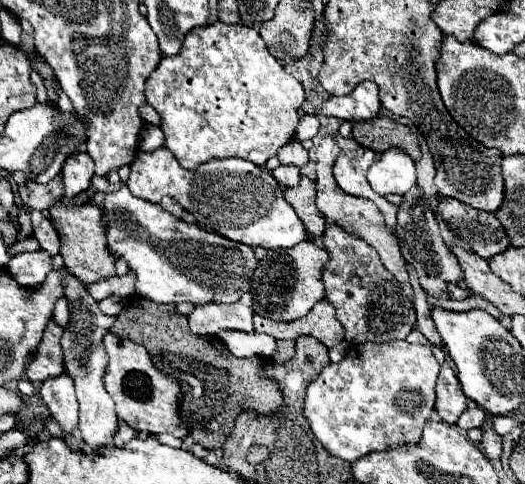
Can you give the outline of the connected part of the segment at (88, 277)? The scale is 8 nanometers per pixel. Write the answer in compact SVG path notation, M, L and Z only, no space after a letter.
M94 201L84 205L62 205L56 203L50 211L52 227L60 235L60 255L64 257L64 265L86 285L98 281L98 277L108 277L114 273L114 257L110 255L106 241L106 225L102 217L102 207Z

